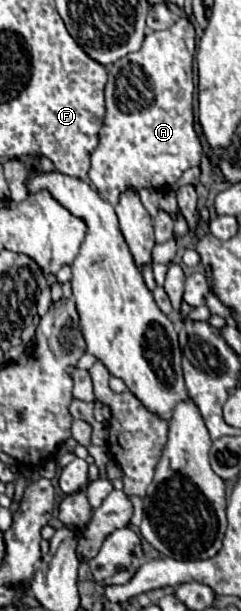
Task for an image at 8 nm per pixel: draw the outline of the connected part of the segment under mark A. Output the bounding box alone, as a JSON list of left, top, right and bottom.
[88,17,202,205]

